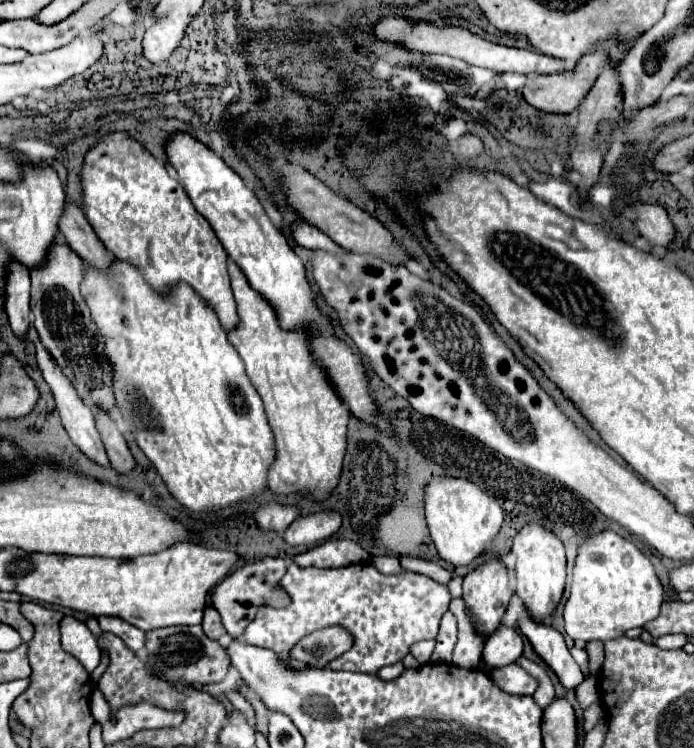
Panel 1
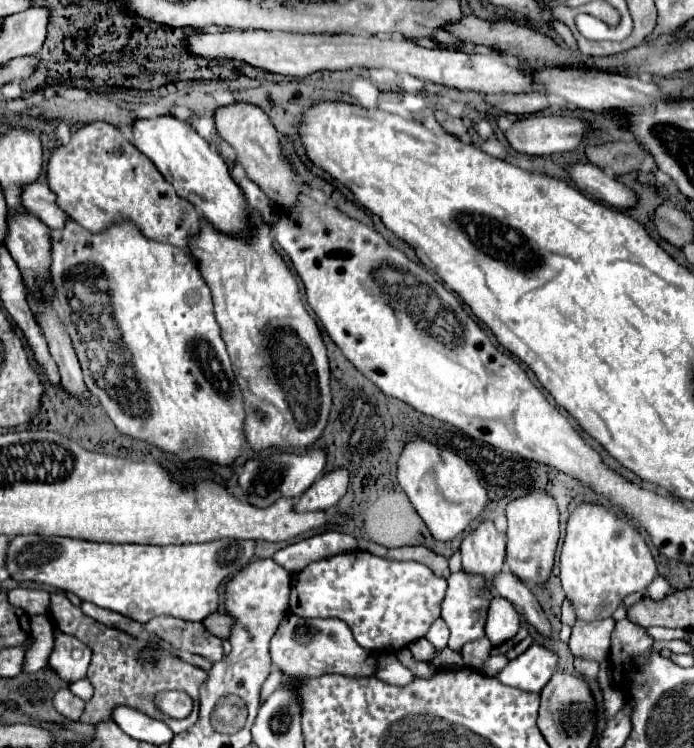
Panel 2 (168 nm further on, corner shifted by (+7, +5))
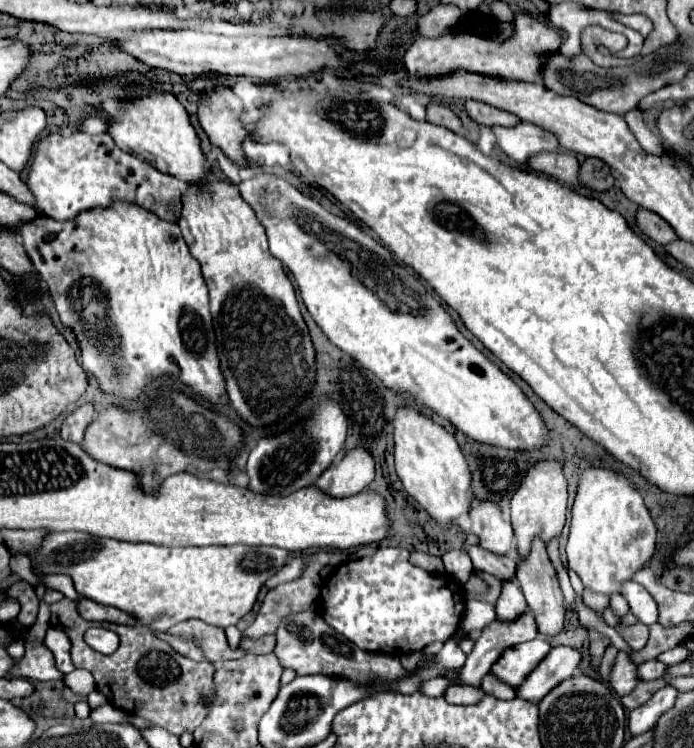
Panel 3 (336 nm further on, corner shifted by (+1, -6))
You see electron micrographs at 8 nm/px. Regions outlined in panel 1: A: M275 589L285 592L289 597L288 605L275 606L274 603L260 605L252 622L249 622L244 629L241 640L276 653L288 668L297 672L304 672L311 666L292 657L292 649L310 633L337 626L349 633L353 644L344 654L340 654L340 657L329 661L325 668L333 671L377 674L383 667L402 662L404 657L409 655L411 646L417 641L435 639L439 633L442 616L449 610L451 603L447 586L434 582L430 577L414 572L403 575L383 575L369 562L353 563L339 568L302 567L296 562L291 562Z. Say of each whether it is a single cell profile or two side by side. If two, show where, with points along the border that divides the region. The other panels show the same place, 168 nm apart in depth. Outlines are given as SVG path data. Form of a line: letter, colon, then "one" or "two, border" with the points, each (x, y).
A: one

